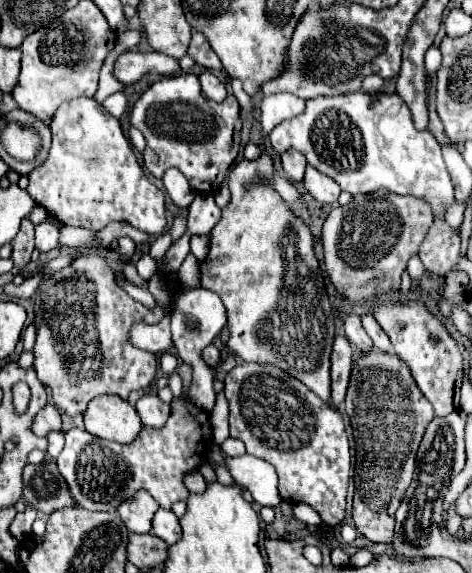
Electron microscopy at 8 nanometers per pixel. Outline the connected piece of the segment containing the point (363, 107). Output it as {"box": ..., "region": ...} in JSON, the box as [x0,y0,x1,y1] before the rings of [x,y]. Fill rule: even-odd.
{"box":[269,90,455,218],"region":[[[359,90],[351,94],[311,98],[307,100],[307,106],[299,116],[277,124],[275,130],[269,134],[269,140],[277,152],[285,152],[289,148],[299,150],[313,168],[331,176],[341,186],[341,190],[347,190],[353,196],[369,194],[377,188],[387,188],[389,192],[397,194],[419,196],[431,204],[433,216],[437,218],[443,218],[443,206],[455,200],[453,182],[445,168],[439,142],[433,138],[431,132],[419,132],[413,126],[409,108],[395,94],[381,94],[377,98],[371,98],[369,94]]]}

